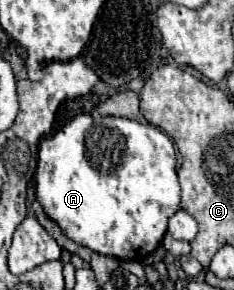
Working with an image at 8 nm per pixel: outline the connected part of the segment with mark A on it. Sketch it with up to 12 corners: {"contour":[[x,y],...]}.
{"contour":[[81,113],[39,145],[37,199],[121,261],[181,209],[157,127]]}

